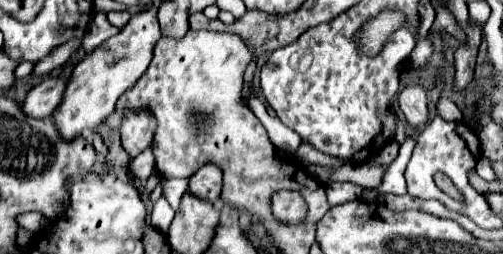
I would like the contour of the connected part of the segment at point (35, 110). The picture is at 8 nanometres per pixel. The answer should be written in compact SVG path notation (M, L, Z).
M53 75L43 79L37 87L33 87L23 103L23 111L29 117L47 117L51 115L59 103L63 101L63 93L69 79L63 75Z

